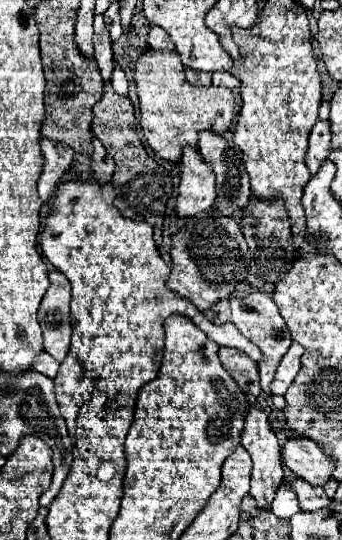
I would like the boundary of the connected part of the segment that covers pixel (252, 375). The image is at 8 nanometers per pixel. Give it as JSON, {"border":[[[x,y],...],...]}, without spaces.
{"border":[[[219,348],[219,360],[223,368],[237,380],[239,388],[245,394],[259,396],[261,386],[259,386],[257,362],[253,362],[247,354],[243,354],[237,348]]]}

